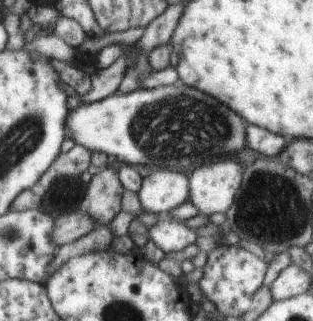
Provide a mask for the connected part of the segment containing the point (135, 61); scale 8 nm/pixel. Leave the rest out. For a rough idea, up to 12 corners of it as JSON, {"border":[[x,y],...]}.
{"border":[[138,41],[114,43],[128,57],[128,69],[117,93],[138,90],[141,79],[154,74]]}

